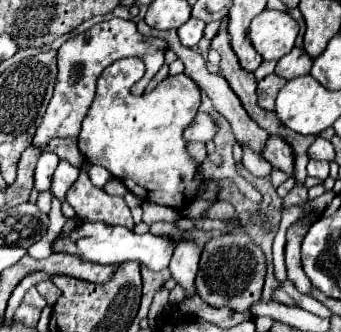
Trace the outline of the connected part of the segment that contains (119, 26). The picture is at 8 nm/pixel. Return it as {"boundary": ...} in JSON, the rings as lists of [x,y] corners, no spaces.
{"boundary":[[[120,18],[100,22],[100,24],[92,26],[90,30],[86,30],[84,34],[78,34],[78,36],[70,38],[68,42],[64,42],[58,50],[58,80],[54,86],[54,96],[46,108],[42,124],[36,130],[34,144],[46,146],[46,142],[50,138],[78,138],[80,124],[82,124],[82,120],[88,112],[88,106],[92,104],[94,92],[96,92],[94,90],[96,78],[100,76],[100,72],[106,66],[110,66],[118,58],[134,56],[134,58],[144,60],[146,74],[142,80],[138,80],[132,86],[132,94],[140,96],[144,92],[146,84],[154,78],[154,74],[164,64],[164,50],[166,50],[164,40],[160,40],[158,37],[142,36],[136,30],[136,24],[132,20],[120,20]]]}

